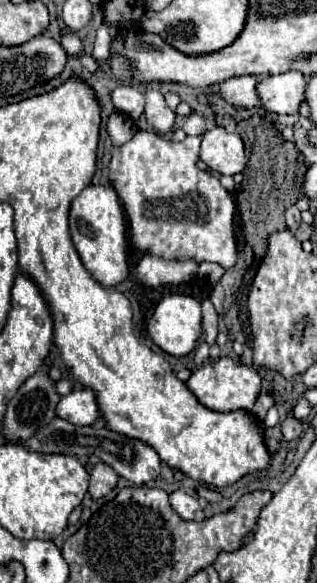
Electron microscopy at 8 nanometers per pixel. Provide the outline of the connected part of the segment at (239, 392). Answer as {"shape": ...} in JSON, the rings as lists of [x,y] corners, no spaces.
{"shape":[[[219,358],[211,364],[201,366],[191,374],[191,378],[185,382],[187,388],[197,396],[197,400],[215,412],[231,412],[231,410],[251,410],[259,390],[261,390],[261,376],[253,366],[237,364],[231,358]]]}

